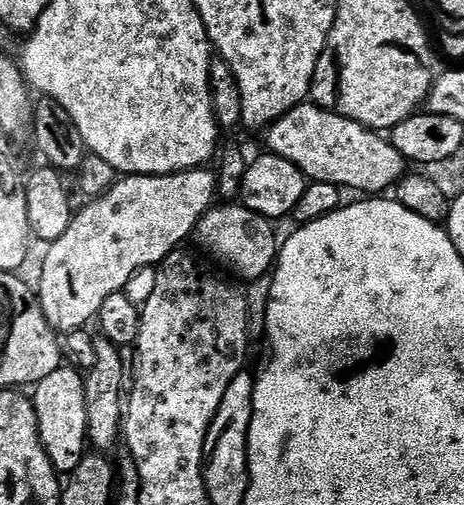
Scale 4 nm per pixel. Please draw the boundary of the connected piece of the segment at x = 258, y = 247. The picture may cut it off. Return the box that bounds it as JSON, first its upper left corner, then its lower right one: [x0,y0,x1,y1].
[196,204,280,278]

